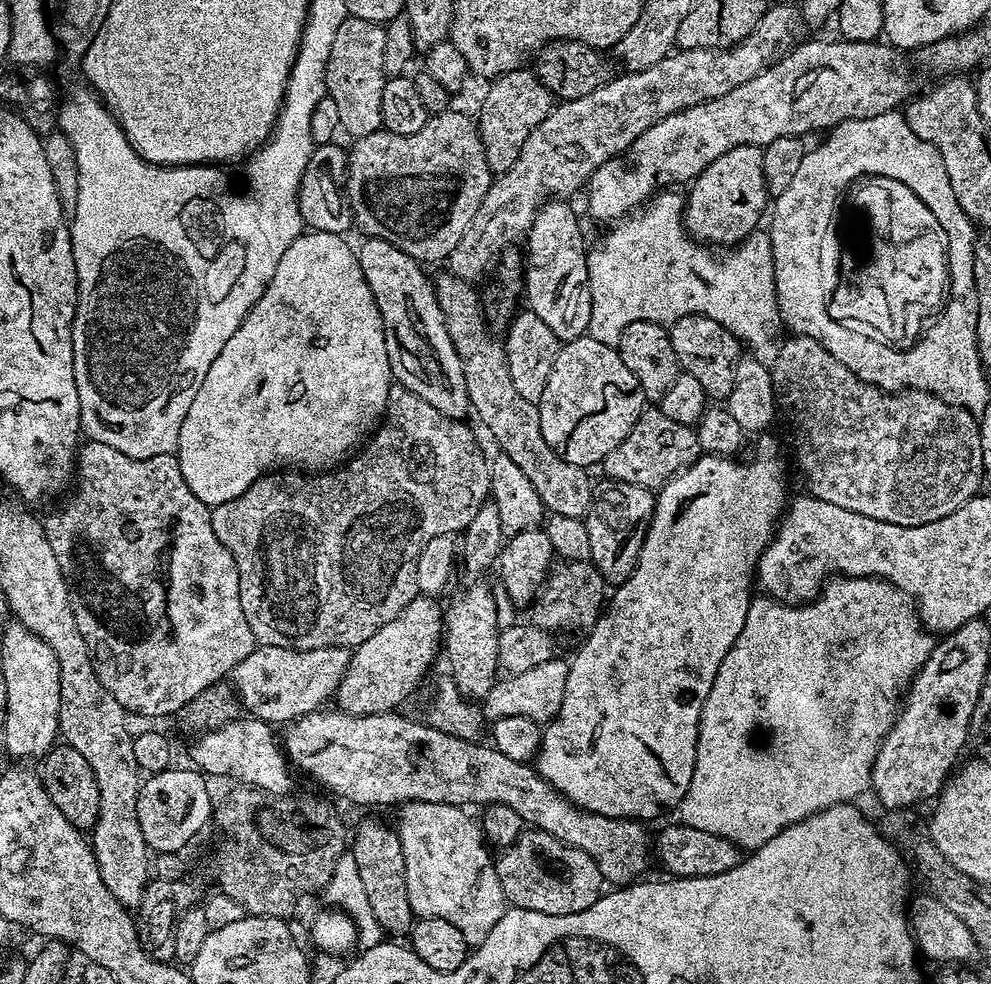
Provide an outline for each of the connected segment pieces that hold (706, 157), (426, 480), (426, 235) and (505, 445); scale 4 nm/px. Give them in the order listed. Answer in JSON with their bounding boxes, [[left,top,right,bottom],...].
[[586,39,913,221],[212,382,492,652],[346,110,494,262],[434,270,594,518]]

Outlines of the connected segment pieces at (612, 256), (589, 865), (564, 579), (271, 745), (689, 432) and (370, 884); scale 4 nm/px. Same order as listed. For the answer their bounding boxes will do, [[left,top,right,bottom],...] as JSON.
[[587,190,786,366],[495,830,606,914],[530,560,606,634],[195,718,292,796],[602,406,701,490],[350,820,414,938]]

